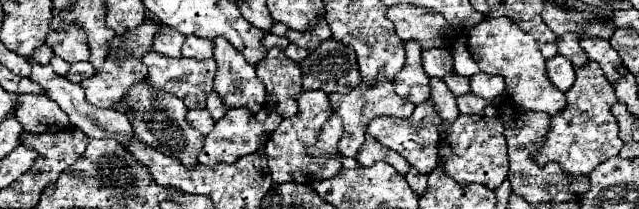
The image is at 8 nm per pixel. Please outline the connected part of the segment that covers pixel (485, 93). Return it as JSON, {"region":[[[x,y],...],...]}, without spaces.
{"region":[[[478,73],[470,77],[470,91],[478,97],[484,99],[494,99],[504,93],[504,81],[500,75],[488,75],[488,73]]]}

